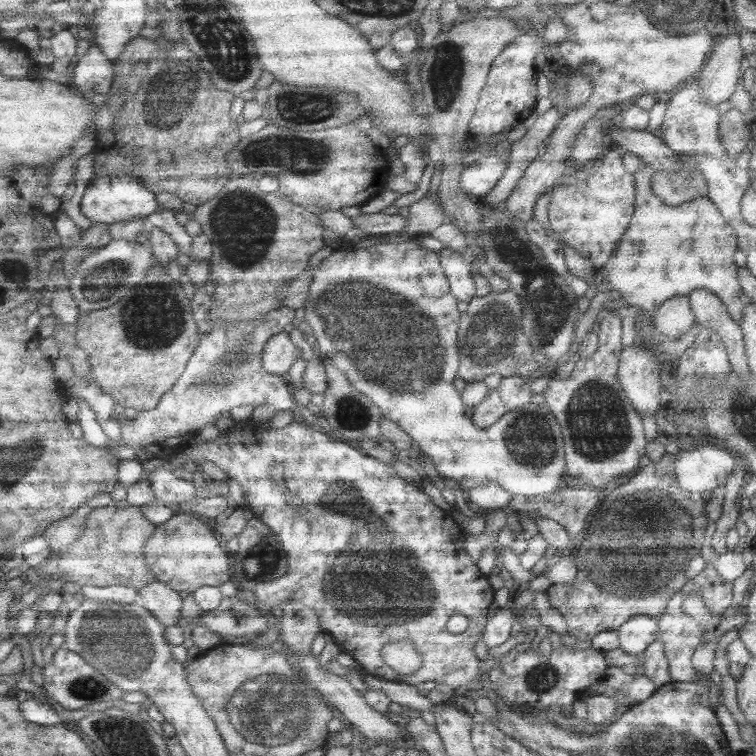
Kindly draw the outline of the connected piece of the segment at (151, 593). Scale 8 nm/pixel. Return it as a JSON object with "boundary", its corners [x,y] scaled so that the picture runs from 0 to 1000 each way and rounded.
{"boundary":[[[205,767],[202,772],[192,775],[187,780],[187,796],[192,807],[197,807],[197,812],[202,812],[218,831],[231,831],[237,817],[242,817],[245,794],[216,770]]]}

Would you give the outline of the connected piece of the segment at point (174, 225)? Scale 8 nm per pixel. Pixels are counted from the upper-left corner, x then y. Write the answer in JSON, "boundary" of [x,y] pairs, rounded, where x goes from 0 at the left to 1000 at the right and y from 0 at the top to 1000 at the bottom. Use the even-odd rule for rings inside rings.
{"boundary":[[[213,272],[210,280],[205,280],[202,286],[192,288],[192,291],[194,291],[202,302],[218,304],[218,307],[234,320],[239,336],[253,341],[253,328],[255,328],[258,315],[253,315],[253,312],[247,310],[247,304],[242,302],[242,296],[234,291],[234,280],[237,280],[237,278],[226,278],[226,275],[216,275],[216,272]]]}

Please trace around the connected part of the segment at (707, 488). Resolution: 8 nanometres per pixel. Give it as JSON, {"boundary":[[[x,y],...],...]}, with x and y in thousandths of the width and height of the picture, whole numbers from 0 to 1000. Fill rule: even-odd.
{"boundary":[[[948,587],[901,595],[893,601],[890,611],[893,638],[914,656],[935,656],[962,638],[972,611],[975,603]]]}

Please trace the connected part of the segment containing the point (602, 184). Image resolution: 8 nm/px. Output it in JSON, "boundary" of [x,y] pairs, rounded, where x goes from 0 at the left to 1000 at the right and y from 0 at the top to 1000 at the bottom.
{"boundary":[[[803,198],[795,209],[795,220],[784,222],[776,238],[763,241],[758,246],[739,246],[729,254],[726,267],[726,299],[734,304],[745,317],[745,323],[758,325],[758,331],[779,344],[784,354],[798,354],[819,328],[827,304],[840,283],[840,257],[843,257],[843,238],[827,225],[824,201],[821,198]]]}

